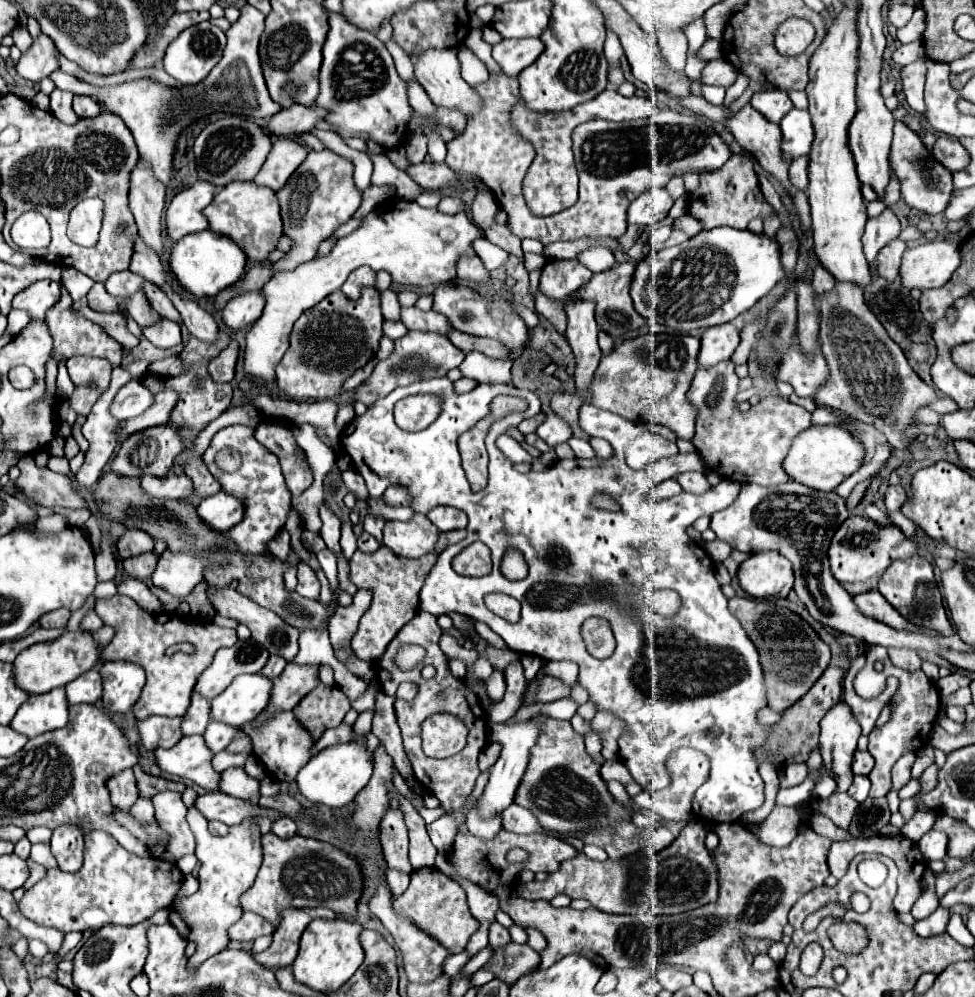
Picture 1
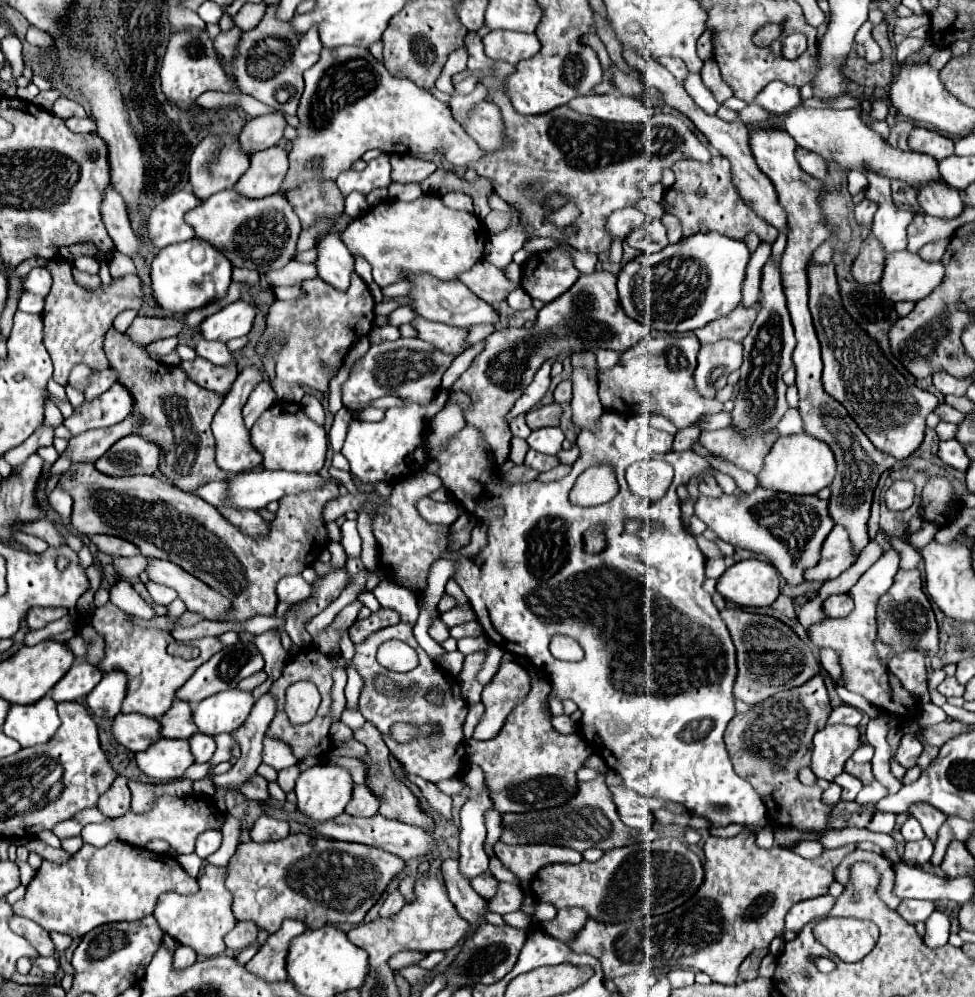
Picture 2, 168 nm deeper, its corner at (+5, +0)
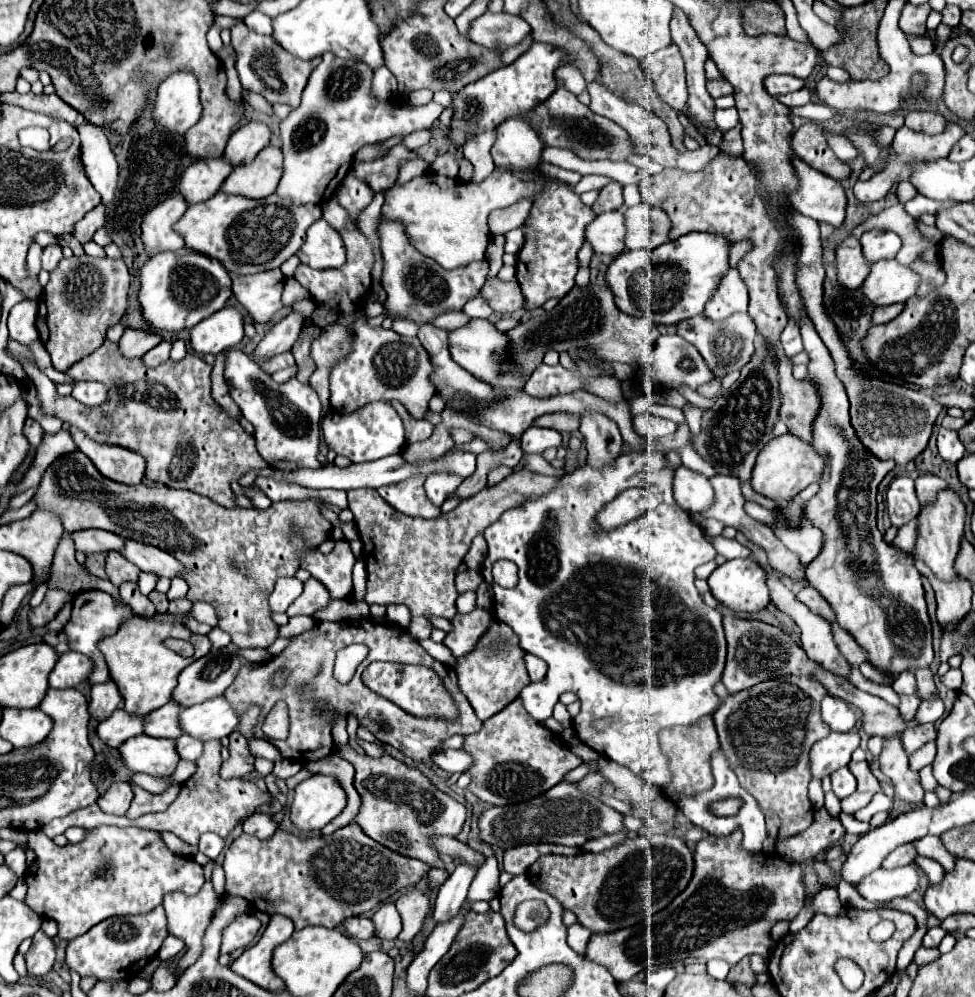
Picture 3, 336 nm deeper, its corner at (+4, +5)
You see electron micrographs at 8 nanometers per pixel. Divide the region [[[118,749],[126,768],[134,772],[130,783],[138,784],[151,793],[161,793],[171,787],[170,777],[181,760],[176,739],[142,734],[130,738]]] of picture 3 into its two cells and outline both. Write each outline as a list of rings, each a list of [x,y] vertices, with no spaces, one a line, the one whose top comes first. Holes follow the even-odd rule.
[[[142,734],[130,738],[118,749],[126,768],[134,773],[154,777],[171,777],[181,760],[177,753],[176,739],[152,738]]]
[[[134,773],[130,783],[138,784],[151,793],[161,793],[172,785],[170,777],[154,777],[145,773]]]

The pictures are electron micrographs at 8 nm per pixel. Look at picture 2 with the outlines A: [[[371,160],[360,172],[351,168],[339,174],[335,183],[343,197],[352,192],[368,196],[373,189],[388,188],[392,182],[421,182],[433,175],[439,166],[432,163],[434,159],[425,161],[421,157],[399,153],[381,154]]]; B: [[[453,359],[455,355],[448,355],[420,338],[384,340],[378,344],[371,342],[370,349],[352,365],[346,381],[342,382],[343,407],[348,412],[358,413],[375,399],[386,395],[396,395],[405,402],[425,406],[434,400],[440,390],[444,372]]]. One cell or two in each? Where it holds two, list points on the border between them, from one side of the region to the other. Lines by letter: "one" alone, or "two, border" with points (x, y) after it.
A: two, border (389, 154), (389, 177), (393, 181)
B: one

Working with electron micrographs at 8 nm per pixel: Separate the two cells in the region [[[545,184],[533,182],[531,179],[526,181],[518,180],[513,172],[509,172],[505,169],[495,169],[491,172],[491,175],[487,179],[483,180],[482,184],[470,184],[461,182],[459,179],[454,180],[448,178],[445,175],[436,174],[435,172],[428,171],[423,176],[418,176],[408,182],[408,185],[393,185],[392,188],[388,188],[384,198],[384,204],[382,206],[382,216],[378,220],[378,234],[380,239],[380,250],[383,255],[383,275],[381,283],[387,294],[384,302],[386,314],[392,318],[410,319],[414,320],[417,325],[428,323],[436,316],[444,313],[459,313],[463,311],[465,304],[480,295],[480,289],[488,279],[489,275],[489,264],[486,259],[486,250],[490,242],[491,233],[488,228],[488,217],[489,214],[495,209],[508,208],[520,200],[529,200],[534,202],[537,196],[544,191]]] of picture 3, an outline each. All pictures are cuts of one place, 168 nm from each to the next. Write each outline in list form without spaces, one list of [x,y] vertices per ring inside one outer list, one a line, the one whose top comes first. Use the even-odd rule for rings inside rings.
[[[495,169],[482,184],[470,184],[445,175],[428,171],[408,182],[388,188],[382,206],[382,220],[400,223],[404,227],[408,243],[420,255],[435,260],[436,264],[452,271],[467,264],[486,259],[491,233],[489,214],[495,209],[508,208],[520,200],[534,202],[544,191],[545,184],[518,180],[513,172]]]
[[[380,218],[377,231],[383,255],[383,275],[380,281],[387,294],[384,306],[389,317],[410,319],[417,325],[422,325],[444,313],[462,312],[469,300],[480,295],[480,289],[488,279],[490,270],[487,259],[447,271],[436,264],[435,260],[420,255],[415,247],[411,247],[400,223]]]

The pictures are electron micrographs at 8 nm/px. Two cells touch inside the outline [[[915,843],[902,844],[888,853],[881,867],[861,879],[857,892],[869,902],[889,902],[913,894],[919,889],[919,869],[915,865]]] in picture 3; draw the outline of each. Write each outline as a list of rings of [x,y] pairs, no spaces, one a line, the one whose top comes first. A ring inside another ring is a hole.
[[[915,843],[902,844],[893,852],[888,853],[888,856],[881,863],[881,867],[891,869],[914,864],[917,856],[918,849],[916,849]]]
[[[910,864],[898,868],[880,867],[861,879],[856,885],[857,892],[869,902],[889,902],[913,894],[919,889],[919,869]]]

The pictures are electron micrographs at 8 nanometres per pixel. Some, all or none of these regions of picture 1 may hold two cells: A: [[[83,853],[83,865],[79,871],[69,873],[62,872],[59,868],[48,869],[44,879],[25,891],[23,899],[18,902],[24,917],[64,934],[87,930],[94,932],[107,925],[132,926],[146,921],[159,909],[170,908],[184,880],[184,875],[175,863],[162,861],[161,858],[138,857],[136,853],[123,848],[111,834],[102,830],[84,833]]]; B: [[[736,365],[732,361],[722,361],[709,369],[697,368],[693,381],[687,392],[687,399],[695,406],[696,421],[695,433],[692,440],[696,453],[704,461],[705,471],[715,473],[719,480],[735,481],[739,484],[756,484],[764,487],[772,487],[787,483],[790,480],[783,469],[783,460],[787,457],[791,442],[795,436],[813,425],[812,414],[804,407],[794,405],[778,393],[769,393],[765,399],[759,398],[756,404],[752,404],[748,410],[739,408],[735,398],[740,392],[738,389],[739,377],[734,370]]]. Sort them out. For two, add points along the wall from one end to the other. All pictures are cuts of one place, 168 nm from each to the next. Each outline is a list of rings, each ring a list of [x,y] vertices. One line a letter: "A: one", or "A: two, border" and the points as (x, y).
A: one
B: one

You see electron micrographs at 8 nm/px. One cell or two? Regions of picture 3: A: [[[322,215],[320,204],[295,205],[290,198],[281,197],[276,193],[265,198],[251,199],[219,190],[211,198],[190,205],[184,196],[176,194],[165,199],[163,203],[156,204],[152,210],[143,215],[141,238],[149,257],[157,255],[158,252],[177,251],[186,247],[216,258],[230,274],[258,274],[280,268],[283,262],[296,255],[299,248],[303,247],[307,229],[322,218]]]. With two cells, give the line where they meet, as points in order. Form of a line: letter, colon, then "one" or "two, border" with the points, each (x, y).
A: two, border (189, 205), (173, 224), (173, 228), (184, 239), (185, 246)

